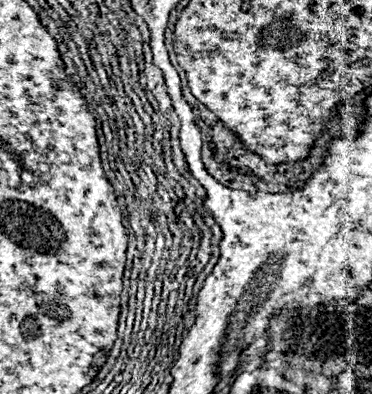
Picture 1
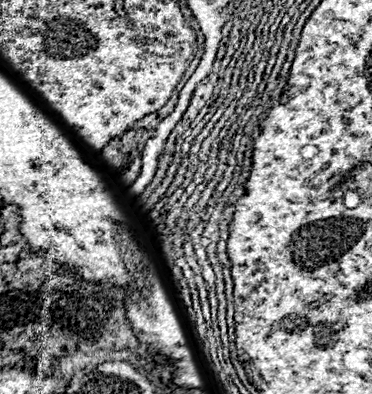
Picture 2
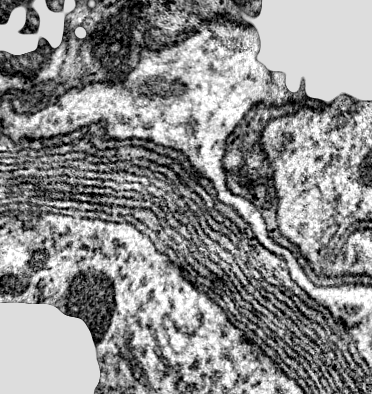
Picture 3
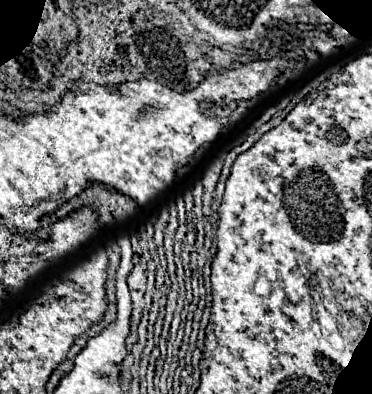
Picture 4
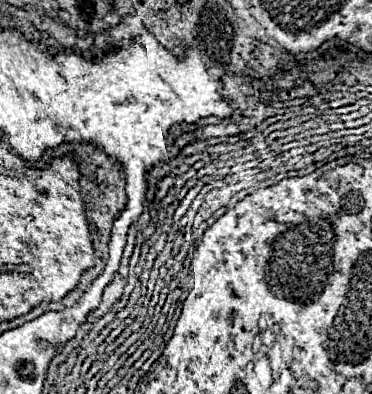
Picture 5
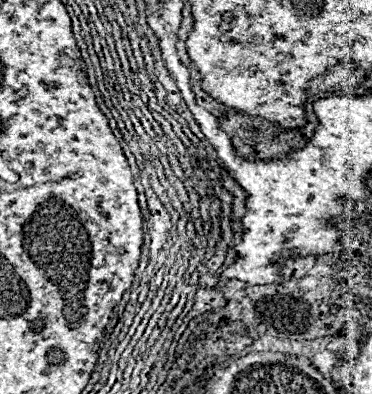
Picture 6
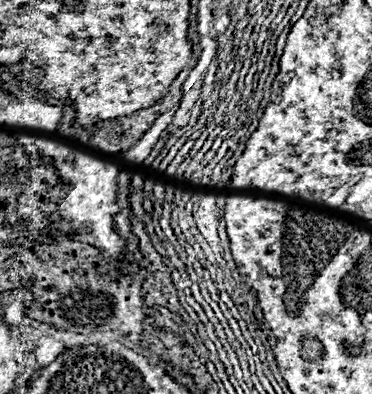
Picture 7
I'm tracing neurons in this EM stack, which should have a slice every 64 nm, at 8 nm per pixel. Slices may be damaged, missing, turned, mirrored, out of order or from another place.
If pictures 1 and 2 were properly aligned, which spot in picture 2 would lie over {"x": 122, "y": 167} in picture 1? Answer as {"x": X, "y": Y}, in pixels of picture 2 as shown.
{"x": 231, "y": 181}

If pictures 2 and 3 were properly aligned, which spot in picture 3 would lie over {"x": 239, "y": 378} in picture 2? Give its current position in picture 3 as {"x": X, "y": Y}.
{"x": 9, "y": 204}

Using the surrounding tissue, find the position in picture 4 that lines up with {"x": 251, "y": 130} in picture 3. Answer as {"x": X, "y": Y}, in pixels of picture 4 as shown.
{"x": 106, "y": 197}

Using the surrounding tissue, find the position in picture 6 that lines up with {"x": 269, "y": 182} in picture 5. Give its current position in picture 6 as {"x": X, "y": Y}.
{"x": 138, "y": 267}

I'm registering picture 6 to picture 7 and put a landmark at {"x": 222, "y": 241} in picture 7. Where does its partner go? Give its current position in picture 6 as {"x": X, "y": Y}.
{"x": 149, "y": 250}

